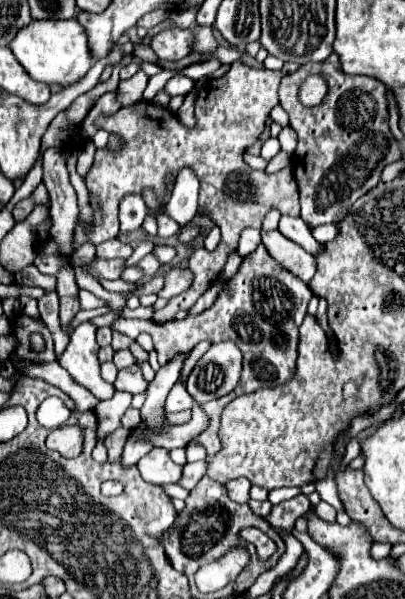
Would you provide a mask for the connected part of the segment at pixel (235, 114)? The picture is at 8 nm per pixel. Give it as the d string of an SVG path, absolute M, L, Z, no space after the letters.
M242 60L232 62L232 68L228 74L224 74L228 82L224 82L222 86L216 88L202 88L200 96L196 98L196 126L194 128L186 128L182 126L182 122L178 120L178 116L170 114L166 108L160 108L156 104L148 104L148 102L138 102L134 106L128 108L120 108L116 114L106 116L96 120L96 125L99 129L112 134L118 134L122 140L122 150L110 150L108 146L98 148L96 156L94 156L94 164L86 176L86 184L88 190L92 194L96 194L102 202L102 210L96 212L96 230L92 234L82 232L82 224L78 224L76 230L76 248L86 242L92 240L94 244L100 244L104 240L116 238L118 236L118 204L120 198L124 194L142 194L144 188L154 188L158 194L158 200L162 200L164 196L164 184L166 184L166 176L174 174L178 176L182 166L190 166L198 180L200 180L200 210L208 212L210 218L220 226L222 232L222 240L220 240L218 248L214 252L206 252L204 247L195 249L188 259L188 269L194 272L194 284L186 294L174 296L166 308L158 310L154 314L156 322L168 322L174 318L176 312L180 310L188 310L196 304L196 300L210 288L210 284L220 276L228 256L238 248L238 238L240 232L244 228L260 228L264 216L268 214L268 210L276 208L280 214L288 214L288 216L300 216L300 208L298 208L298 186L294 180L293 166L287 166L275 174L266 174L266 172L256 172L252 170L242 158L238 158L238 154L244 154L244 146L253 145L258 136L264 130L264 124L268 120L270 110L278 104L278 86L282 80L282 72L278 70L258 70L248 66Z

